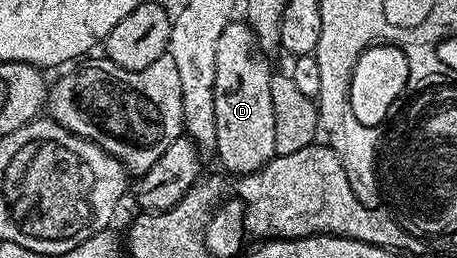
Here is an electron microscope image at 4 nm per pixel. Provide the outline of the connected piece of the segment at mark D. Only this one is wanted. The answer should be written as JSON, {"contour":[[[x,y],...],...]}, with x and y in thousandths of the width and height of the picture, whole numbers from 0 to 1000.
{"contour":[[[503,85],[479,132],[470,209],[470,601],[512,686],[565,667],[604,589],[602,411],[593,380],[591,221],[571,190],[543,89]]]}

